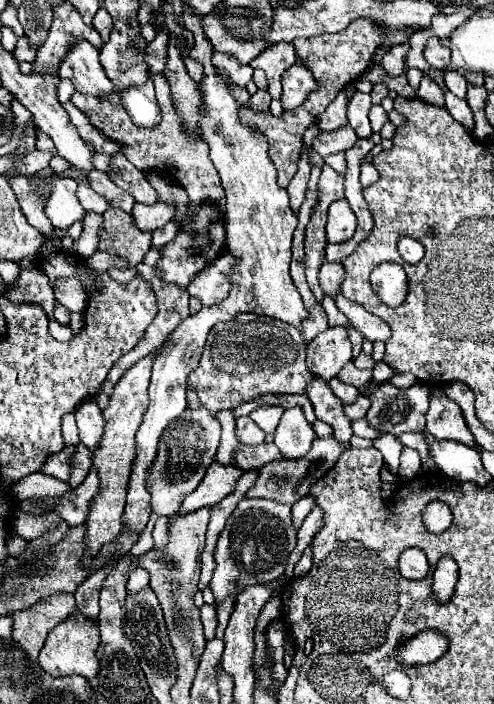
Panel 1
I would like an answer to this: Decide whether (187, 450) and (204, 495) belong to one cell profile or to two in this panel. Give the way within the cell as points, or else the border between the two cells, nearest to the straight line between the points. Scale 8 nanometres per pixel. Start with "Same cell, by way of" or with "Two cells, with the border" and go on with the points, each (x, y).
Two cells, with the border (175, 516), (181, 507), (182, 501), (194, 489), (198, 488), (198, 485), (205, 479), (211, 464), (215, 461)

